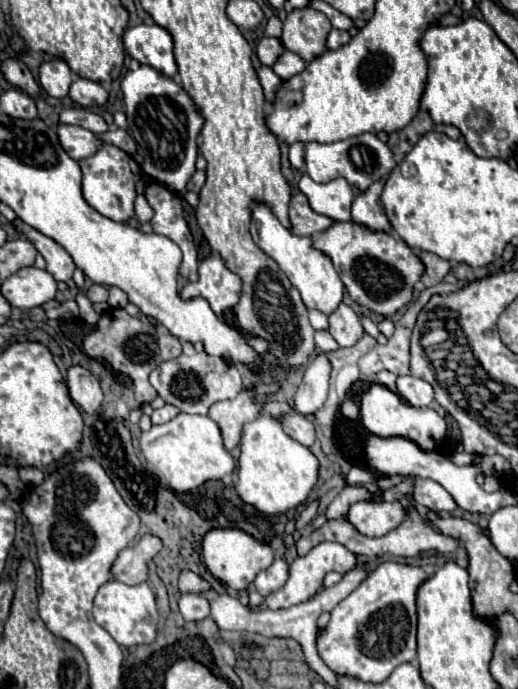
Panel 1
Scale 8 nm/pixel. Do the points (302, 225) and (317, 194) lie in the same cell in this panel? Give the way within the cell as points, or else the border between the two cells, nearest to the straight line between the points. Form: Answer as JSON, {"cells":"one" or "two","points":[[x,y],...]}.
{"cells":"two","points":[[297,191],[307,196],[309,205],[315,213],[326,215],[333,219],[334,222]]}

